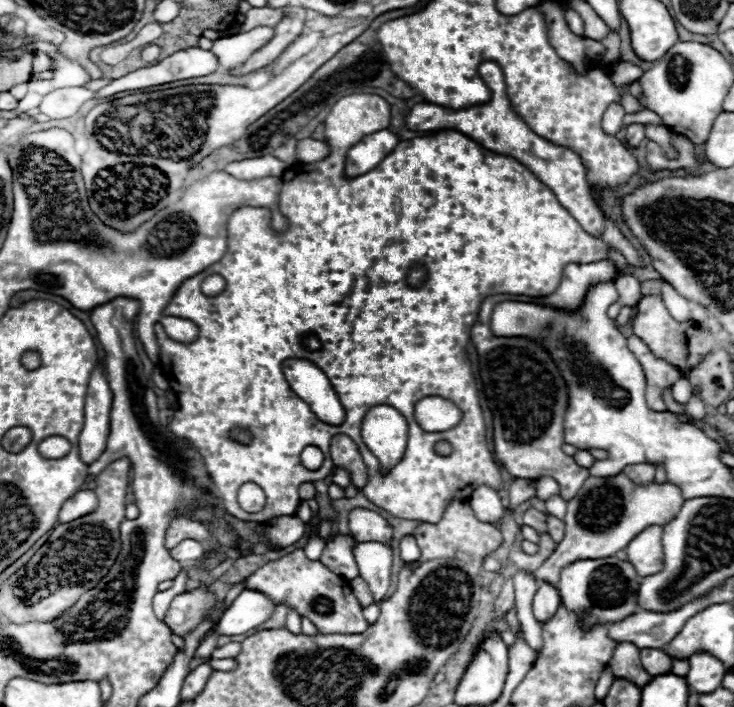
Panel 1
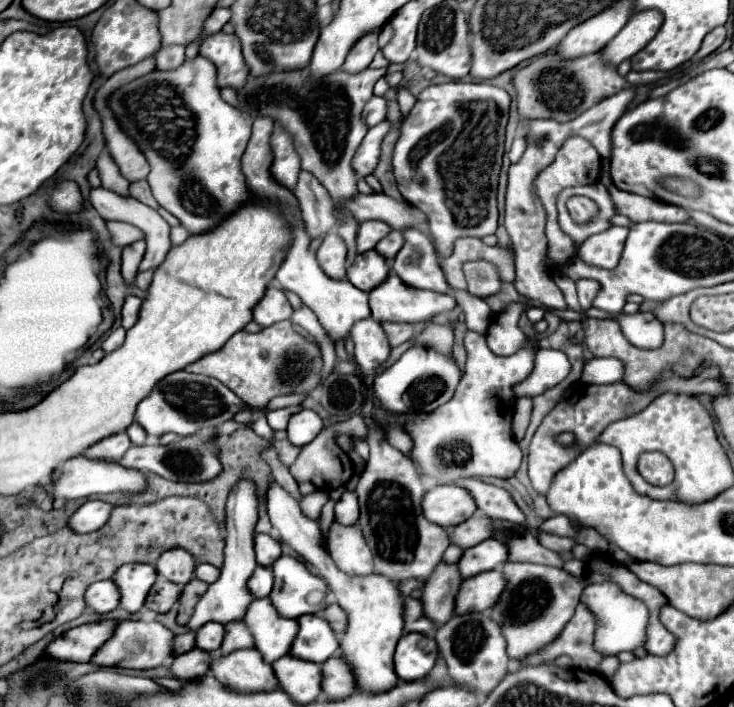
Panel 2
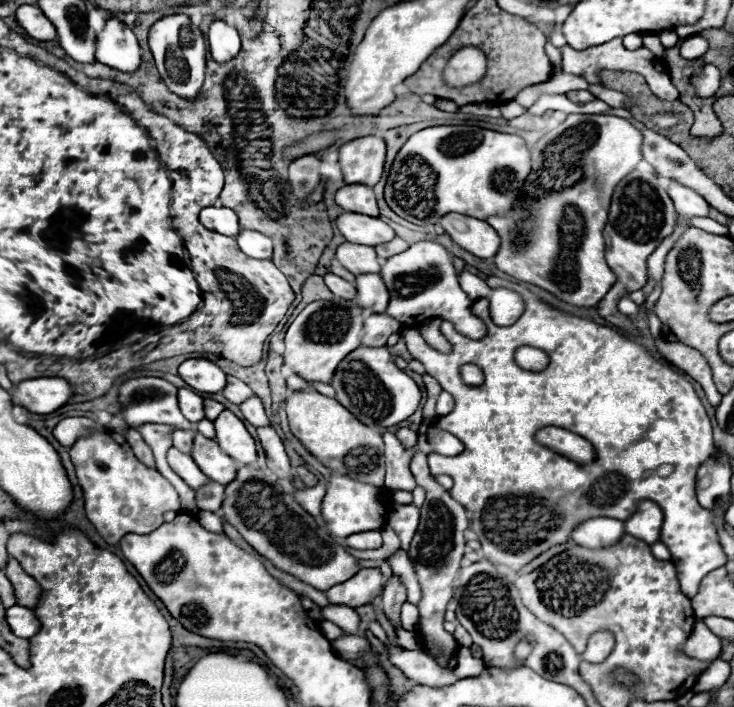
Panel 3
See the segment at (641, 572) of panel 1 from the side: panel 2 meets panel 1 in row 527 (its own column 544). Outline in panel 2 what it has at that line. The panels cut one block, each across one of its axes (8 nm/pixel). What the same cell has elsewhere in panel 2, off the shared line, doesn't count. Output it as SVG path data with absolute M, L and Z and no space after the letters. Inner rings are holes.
M578 604L576 614L572 616L570 624L564 628L562 636L558 636L554 644L546 646L546 652L530 656L530 660L526 662L542 664L542 662L554 662L558 656L570 656L576 668L596 670L602 656L598 656L592 648L594 628L596 628L594 614L590 614L590 610L584 608L584 604Z

